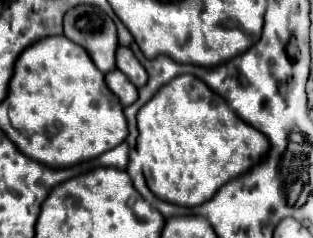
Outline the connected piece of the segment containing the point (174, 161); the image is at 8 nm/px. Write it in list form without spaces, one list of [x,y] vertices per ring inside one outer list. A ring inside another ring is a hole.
[[[192,74],[164,84],[138,116],[136,156],[142,162],[148,188],[162,200],[198,206],[228,180],[250,170],[268,150],[262,132],[234,114],[226,100]]]

